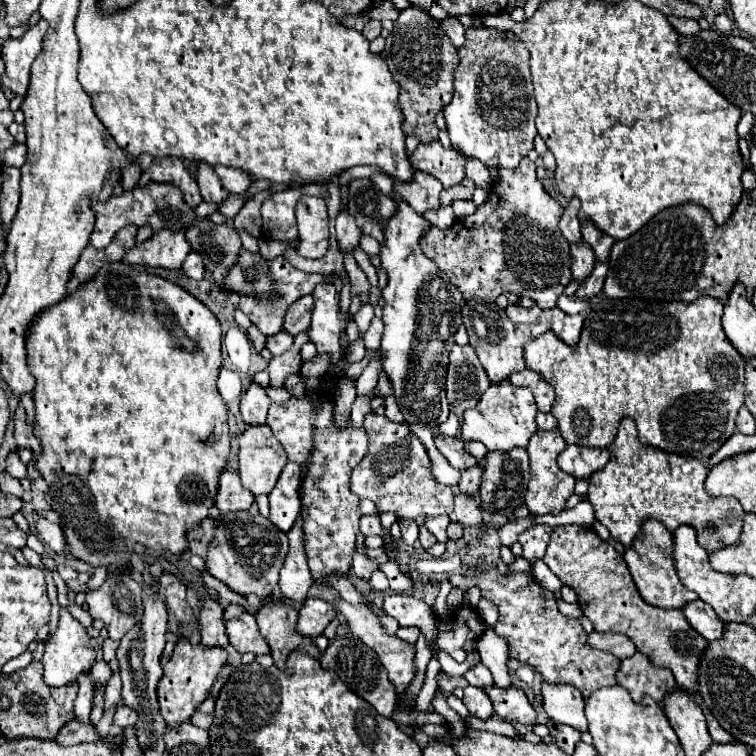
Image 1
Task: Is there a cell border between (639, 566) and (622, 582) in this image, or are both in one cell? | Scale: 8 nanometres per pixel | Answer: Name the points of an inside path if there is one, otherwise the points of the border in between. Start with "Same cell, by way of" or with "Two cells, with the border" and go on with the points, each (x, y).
Two cells, with the border (623, 556), (634, 584), (644, 602), (661, 609), (683, 609)

